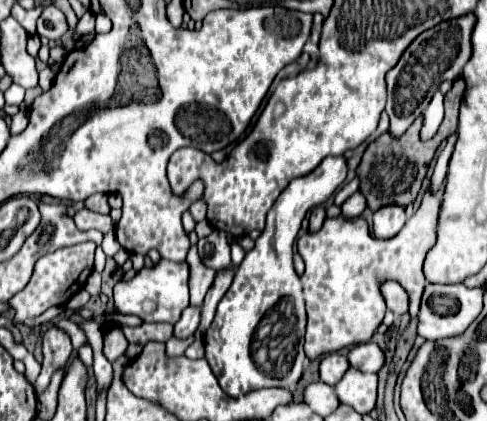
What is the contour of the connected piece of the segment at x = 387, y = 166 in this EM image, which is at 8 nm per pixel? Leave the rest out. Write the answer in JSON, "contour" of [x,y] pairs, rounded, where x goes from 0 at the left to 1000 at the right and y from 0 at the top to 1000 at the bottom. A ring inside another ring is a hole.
{"contour":[[[936,188],[928,211],[912,226],[912,287],[899,302],[895,321],[879,335],[862,330],[862,306],[867,306],[867,287],[871,278],[862,273],[846,302],[825,321],[825,325],[809,325],[797,311],[784,316],[768,340],[760,340],[743,368],[743,382],[731,401],[731,420],[739,425],[739,458],[752,468],[756,496],[760,501],[776,501],[789,487],[821,487],[821,492],[838,492],[842,482],[854,477],[867,430],[875,420],[879,406],[879,387],[887,382],[895,354],[903,349],[908,335],[916,335],[928,316],[936,316],[936,297],[940,297],[940,254],[953,226],[953,188]]]}

